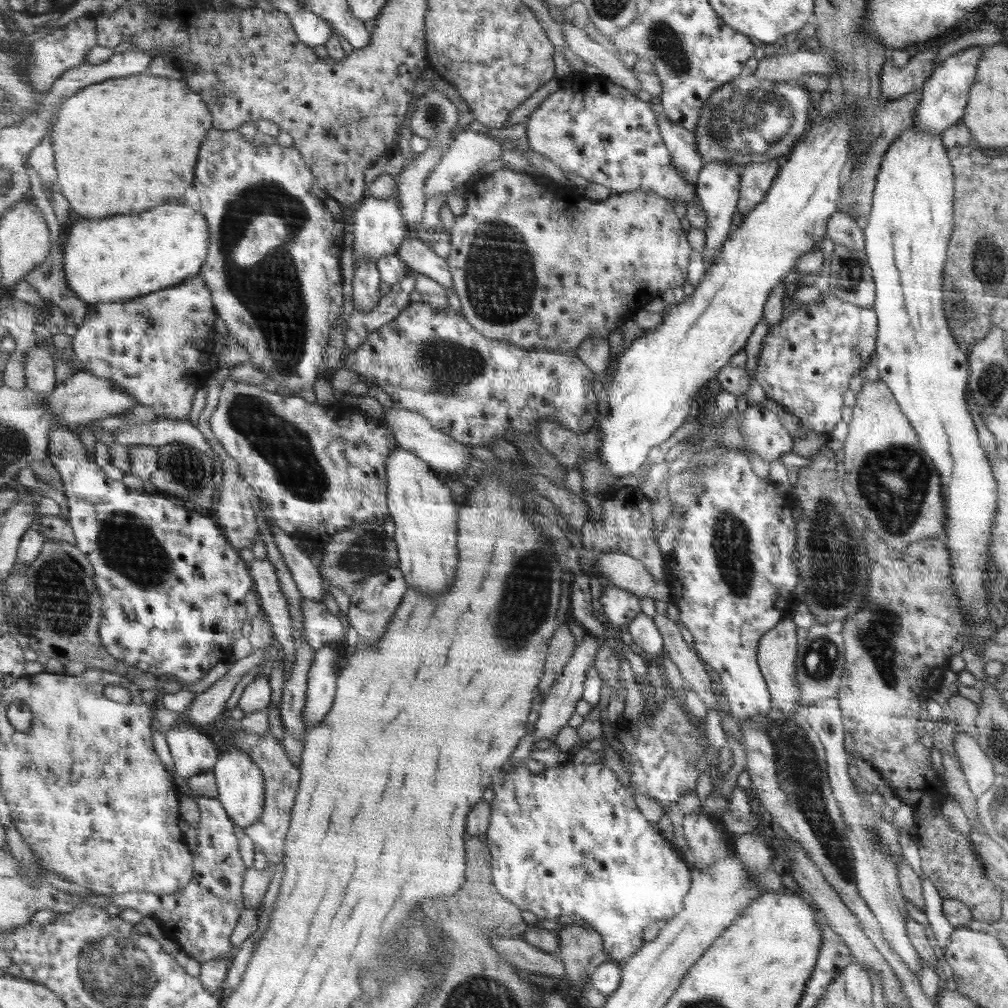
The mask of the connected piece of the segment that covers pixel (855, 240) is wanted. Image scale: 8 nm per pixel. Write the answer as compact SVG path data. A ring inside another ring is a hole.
M833 212L827 220L827 236L833 244L841 244L849 250L863 250L865 240L861 236L861 228L849 214Z

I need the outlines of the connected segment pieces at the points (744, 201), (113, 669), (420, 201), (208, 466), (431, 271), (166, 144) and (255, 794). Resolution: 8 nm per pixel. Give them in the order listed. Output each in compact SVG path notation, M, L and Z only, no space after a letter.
M773 160L745 166L739 172L741 192L739 192L739 202L737 202L737 214L741 218L745 218L755 206L759 206L767 198L777 176L779 176L779 166Z
M49 540L43 546L43 554L35 562L15 564L5 588L11 634L25 652L33 650L37 656L43 654L51 660L59 660L63 666L69 666L69 662L83 662L91 670L103 668L111 674L119 672L125 678L131 678L131 682L135 682L141 690L159 690L159 676L119 662L115 656L109 656L109 650L103 646L99 624L105 616L105 602L95 582L95 566L79 546Z
M435 146L427 148L425 154L417 156L415 162L411 162L403 174L399 174L401 184L401 208L403 216L407 218L409 226L415 230L421 226L425 208L427 208L427 196L425 196L425 182L431 176L431 172L439 166L443 156L435 150Z
M171 442L165 446L159 446L159 472L151 478L153 492L159 492L163 496L173 498L175 502L193 502L189 504L193 510L215 510L219 496L213 486L213 458L211 454L185 444L185 442Z
M409 236L397 254L407 262L407 266L411 266L413 272L421 272L423 276L431 276L433 280L447 286L449 292L455 292L455 280L453 280L449 260L439 256L433 250L433 246L427 246L425 242L417 240L415 236Z
M137 74L83 88L61 104L55 128L49 132L59 186L71 204L71 212L75 212L79 220L105 220L115 218L115 214L145 212L165 204L165 200L183 196L189 186L195 186L197 158L211 128L213 112L203 94L181 80Z
M229 750L227 754L219 758L219 764L213 768L213 774L215 774L217 790L219 790L217 800L221 800L223 810L237 824L239 832L245 834L251 826L257 826L267 806L267 784L265 784L263 770L259 770L253 758L243 750Z

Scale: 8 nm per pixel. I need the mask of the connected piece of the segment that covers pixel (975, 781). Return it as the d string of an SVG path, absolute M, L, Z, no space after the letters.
M955 728L955 738L953 738L953 748L957 754L957 760L961 764L961 770L965 774L967 786L971 790L971 794L975 798L983 796L987 788L991 788L993 780L995 780L995 770L993 764L989 762L989 758L985 756L985 752L979 748L979 744L967 736L967 734L959 734L959 730Z

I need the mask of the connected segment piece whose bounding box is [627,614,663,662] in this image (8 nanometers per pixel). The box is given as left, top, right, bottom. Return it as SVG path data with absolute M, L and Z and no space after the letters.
M639 614L629 626L627 626L627 634L631 636L633 644L637 648L641 648L641 652L645 652L645 662L649 658L655 658L661 650L663 650L663 638L657 632L657 626L651 618Z

